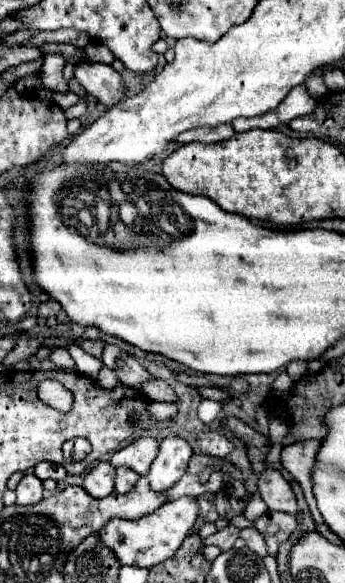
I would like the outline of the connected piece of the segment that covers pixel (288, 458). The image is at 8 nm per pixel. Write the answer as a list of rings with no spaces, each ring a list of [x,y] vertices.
[[[298,440],[286,446],[280,458],[282,466],[300,482],[315,525],[324,523],[312,492],[312,468],[316,466],[316,452],[320,450],[320,444],[322,440]]]

